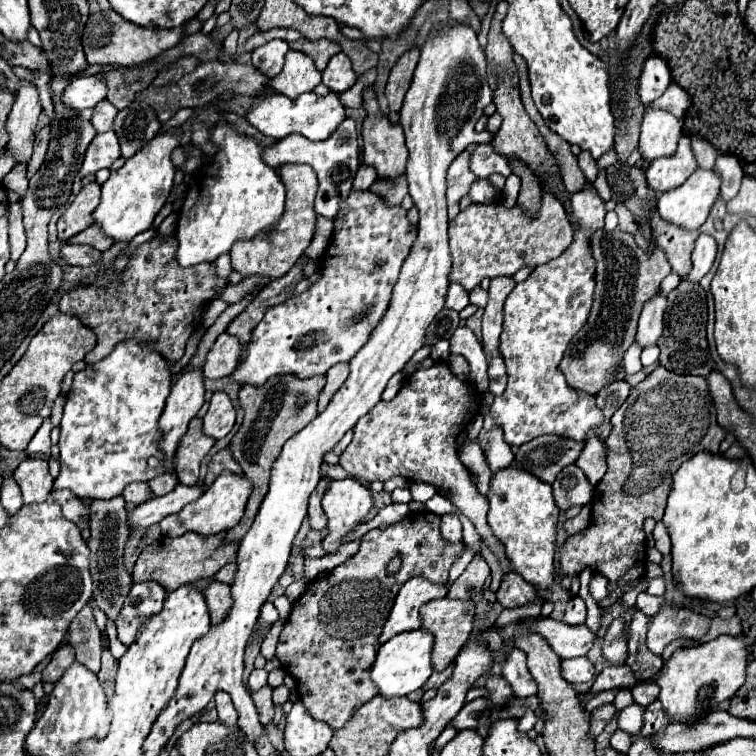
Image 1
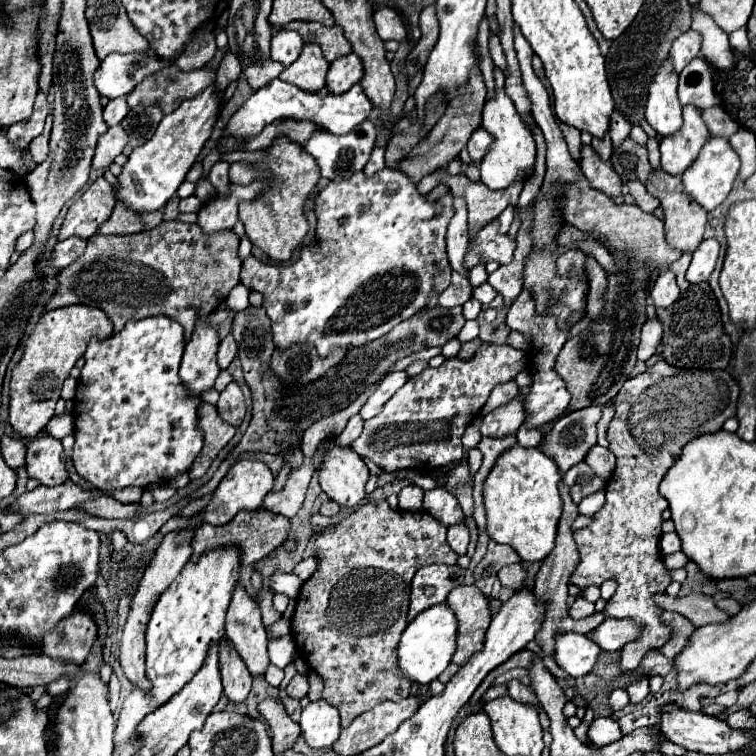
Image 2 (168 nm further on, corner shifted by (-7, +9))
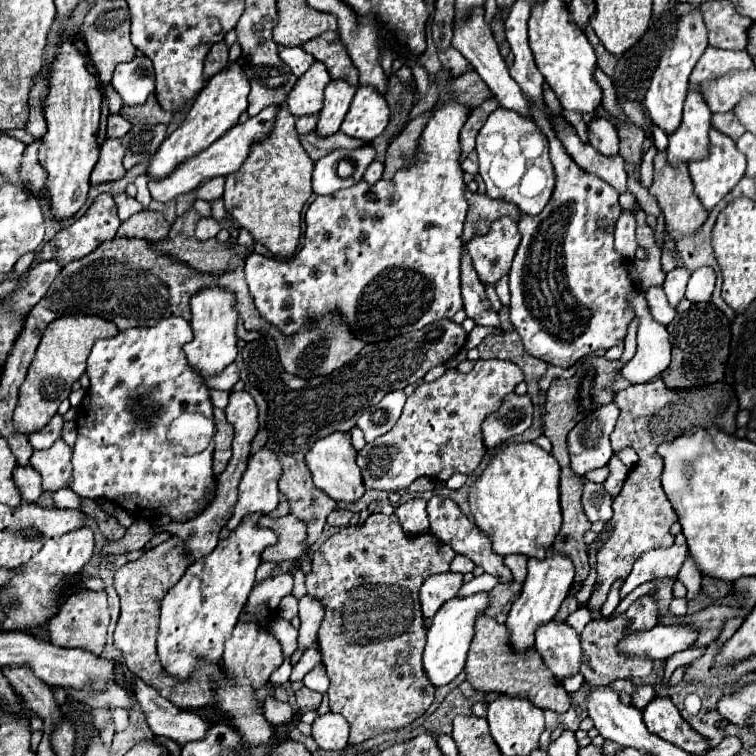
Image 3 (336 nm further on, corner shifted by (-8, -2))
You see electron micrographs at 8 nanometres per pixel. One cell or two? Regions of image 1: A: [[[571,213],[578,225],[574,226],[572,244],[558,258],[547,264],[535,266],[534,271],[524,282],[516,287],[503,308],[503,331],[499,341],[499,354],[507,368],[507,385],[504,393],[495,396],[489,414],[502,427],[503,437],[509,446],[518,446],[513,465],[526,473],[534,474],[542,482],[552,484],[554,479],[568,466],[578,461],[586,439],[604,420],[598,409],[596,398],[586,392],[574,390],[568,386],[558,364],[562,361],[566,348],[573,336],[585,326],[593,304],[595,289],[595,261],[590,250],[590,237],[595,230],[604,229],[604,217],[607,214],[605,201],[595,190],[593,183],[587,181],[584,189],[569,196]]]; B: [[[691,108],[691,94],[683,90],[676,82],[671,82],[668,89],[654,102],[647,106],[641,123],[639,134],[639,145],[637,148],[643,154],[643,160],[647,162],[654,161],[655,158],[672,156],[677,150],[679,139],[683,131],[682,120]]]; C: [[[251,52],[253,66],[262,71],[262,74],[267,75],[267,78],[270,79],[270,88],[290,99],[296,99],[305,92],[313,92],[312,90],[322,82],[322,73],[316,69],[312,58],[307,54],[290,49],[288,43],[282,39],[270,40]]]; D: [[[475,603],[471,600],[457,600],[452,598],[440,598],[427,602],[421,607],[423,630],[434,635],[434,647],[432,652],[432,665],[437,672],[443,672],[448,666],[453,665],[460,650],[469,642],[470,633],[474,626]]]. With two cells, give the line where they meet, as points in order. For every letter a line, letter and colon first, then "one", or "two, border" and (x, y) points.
A: two, border (585, 441), (574, 440), (556, 433), (546, 433), (534, 437), (518, 447)
B: two, border (651, 106), (666, 109), (681, 120)
C: two, border (290, 49), (285, 54), (280, 71), (270, 79)
D: one

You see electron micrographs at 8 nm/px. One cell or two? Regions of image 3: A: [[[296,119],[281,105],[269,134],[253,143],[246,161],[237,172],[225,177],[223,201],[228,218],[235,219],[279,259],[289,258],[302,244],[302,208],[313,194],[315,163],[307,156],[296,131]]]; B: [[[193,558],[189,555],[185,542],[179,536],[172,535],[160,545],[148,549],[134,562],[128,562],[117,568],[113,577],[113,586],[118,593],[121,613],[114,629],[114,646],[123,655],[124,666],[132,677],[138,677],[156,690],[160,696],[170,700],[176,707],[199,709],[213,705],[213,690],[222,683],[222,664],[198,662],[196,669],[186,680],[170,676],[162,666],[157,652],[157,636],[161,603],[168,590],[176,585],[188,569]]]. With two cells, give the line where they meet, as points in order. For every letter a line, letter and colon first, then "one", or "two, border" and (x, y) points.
A: one
B: one

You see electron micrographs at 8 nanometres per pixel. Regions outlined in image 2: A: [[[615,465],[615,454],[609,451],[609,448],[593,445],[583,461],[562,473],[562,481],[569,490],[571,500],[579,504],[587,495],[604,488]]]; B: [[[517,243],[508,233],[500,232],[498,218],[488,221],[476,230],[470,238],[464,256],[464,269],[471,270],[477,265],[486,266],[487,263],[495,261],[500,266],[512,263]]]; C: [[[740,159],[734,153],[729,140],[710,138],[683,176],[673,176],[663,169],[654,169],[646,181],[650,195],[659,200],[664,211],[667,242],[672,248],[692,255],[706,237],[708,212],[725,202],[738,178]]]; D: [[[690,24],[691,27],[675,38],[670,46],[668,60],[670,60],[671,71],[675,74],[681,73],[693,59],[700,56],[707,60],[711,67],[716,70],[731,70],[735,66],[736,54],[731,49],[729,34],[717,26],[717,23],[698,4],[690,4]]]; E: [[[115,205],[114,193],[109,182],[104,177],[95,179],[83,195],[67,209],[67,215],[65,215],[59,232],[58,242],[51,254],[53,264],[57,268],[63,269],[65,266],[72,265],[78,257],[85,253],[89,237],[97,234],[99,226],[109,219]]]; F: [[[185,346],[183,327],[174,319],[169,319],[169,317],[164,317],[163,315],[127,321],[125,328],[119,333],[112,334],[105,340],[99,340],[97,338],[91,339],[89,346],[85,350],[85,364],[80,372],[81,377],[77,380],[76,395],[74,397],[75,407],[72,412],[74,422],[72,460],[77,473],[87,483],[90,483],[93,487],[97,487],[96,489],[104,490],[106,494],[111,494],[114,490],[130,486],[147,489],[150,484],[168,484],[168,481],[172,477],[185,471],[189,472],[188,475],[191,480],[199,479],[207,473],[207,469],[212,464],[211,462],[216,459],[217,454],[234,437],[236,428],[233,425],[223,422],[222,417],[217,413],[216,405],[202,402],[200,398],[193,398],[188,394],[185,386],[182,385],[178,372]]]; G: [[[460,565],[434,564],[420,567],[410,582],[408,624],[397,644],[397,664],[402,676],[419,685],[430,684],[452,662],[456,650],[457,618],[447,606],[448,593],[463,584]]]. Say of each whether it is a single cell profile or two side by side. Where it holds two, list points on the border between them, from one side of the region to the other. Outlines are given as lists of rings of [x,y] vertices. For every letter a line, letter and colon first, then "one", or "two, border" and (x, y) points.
A: two, border (583, 460), (592, 471), (604, 483)
B: one
C: two, border (682, 176), (681, 191), (708, 211)
D: two, border (689, 28), (692, 28), (700, 37), (698, 55)
E: two, border (87, 240), (84, 237), (73, 235), (58, 241)
F: two, border (201, 401), (196, 409), (196, 423), (202, 432), (202, 446), (192, 460), (188, 470)
G: two, border (445, 602), (426, 608), (408, 622)

